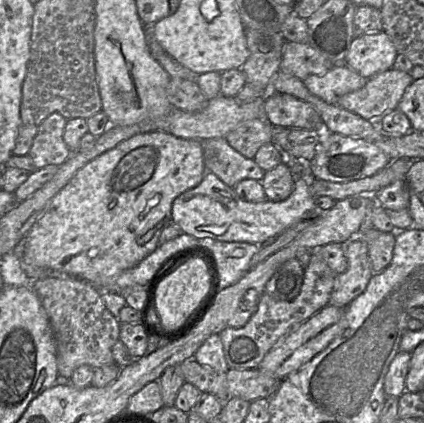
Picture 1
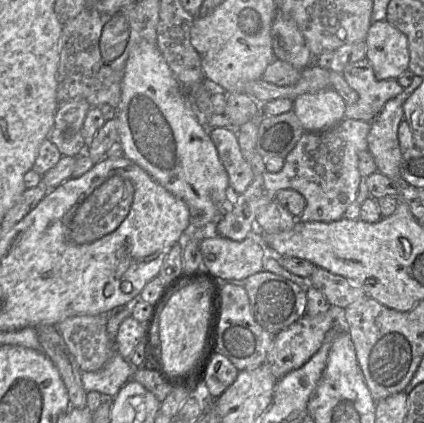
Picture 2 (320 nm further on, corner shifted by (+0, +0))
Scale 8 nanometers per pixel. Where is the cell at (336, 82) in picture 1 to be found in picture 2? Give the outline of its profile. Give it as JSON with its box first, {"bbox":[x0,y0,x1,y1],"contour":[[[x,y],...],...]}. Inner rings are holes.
{"bbox":[341,58,404,123],"contour":[[[367,58],[346,66],[341,73],[359,96],[356,103],[346,105],[345,118],[348,119],[371,123],[384,105],[404,90],[396,79],[376,78]]]}

